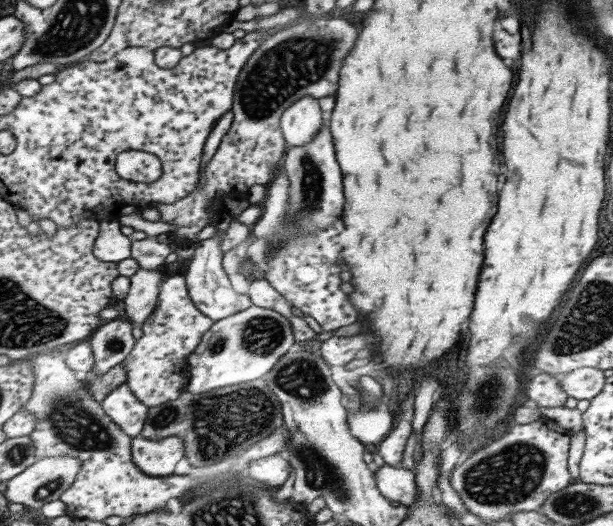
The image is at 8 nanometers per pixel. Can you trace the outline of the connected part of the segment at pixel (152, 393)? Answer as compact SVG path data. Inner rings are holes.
M176 274L160 283L160 290L152 312L142 322L142 336L135 340L130 352L122 359L126 374L125 384L140 404L147 408L158 406L178 398L188 379L187 358L201 337L213 324L192 304L187 294L183 274Z

